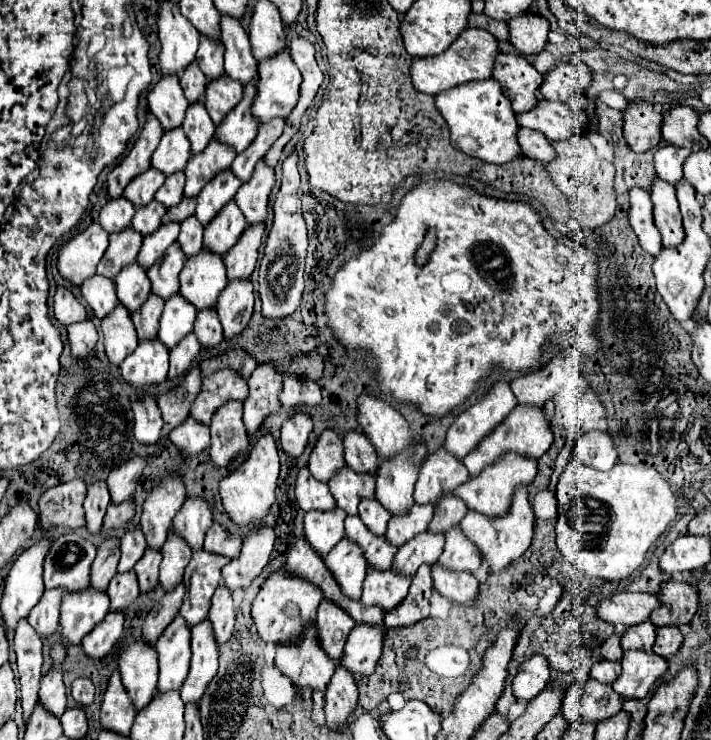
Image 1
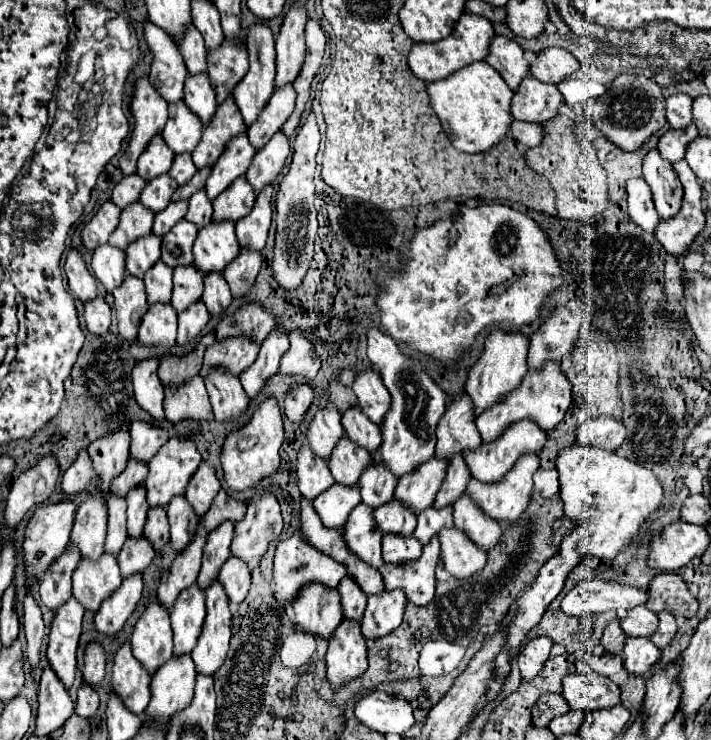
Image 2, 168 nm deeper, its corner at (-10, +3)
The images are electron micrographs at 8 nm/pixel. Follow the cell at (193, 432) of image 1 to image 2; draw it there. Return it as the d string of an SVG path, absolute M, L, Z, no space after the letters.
M201 375L191 377L187 385L175 385L175 389L165 387L163 411L171 423L181 419L211 419L213 411Z

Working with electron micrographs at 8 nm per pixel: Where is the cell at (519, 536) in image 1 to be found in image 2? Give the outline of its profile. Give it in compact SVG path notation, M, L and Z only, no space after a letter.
M527 453L527 457L519 457L519 461L515 461L515 469L511 469L511 473L507 473L507 477L503 477L503 481L497 481L495 485L483 485L483 481L475 481L475 477L471 477L467 485L467 495L471 495L489 517L513 525L521 519L521 513L527 509L527 501L533 491L531 477L537 469L539 469L539 457L535 453Z

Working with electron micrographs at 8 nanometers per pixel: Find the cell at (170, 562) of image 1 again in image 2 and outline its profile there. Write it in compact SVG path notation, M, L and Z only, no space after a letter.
M173 497L171 505L167 507L169 515L169 527L171 527L171 543L175 553L181 553L185 545L191 541L195 527L197 527L197 515L191 509L187 497Z

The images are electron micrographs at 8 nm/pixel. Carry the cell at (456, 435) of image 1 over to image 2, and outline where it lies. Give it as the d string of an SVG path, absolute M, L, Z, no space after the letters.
M493 329L485 337L483 353L479 355L477 363L469 369L469 379L465 383L465 389L475 403L477 415L481 415L487 407L497 403L503 395L507 395L515 387L519 387L523 375L527 373L527 349L529 349L529 339L519 331L507 333L501 329Z

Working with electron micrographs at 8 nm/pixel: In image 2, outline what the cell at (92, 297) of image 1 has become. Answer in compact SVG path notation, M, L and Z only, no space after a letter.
M99 245L99 249L93 251L91 261L95 277L105 285L107 291L119 287L127 275L125 271L125 253L121 249L107 245Z

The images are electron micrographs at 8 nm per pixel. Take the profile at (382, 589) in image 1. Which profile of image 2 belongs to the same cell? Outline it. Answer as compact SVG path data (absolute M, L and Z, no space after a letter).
M383 537L383 561L385 563L405 563L417 559L423 545L415 537Z

